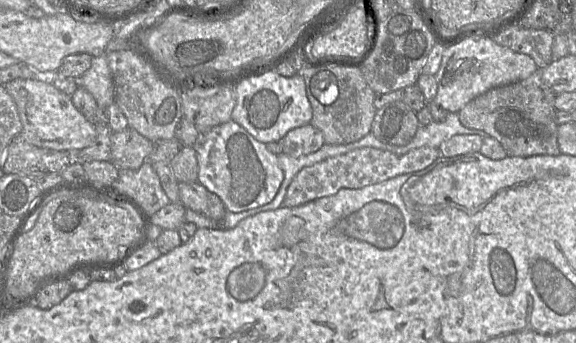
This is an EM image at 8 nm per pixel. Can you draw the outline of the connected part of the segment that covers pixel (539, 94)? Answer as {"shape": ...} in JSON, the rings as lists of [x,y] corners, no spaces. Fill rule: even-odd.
{"shape":[[[537,70],[526,79],[490,89],[477,96],[457,114],[464,127],[481,130],[497,140],[507,156],[557,156],[560,151],[557,142],[558,125],[554,120],[556,95],[544,83],[540,70]]]}

